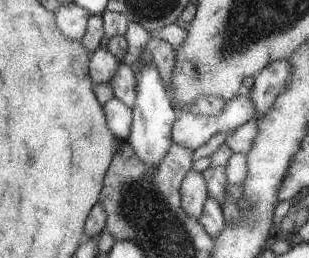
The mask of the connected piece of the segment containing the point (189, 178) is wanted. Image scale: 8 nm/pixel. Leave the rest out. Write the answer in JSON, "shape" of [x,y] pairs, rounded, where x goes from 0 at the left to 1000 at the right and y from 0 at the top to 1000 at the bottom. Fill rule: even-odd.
{"shape":[[[602,667],[583,705],[583,798],[589,814],[621,845],[638,853],[654,818],[654,791],[667,775],[670,733],[660,682],[647,667]]]}

